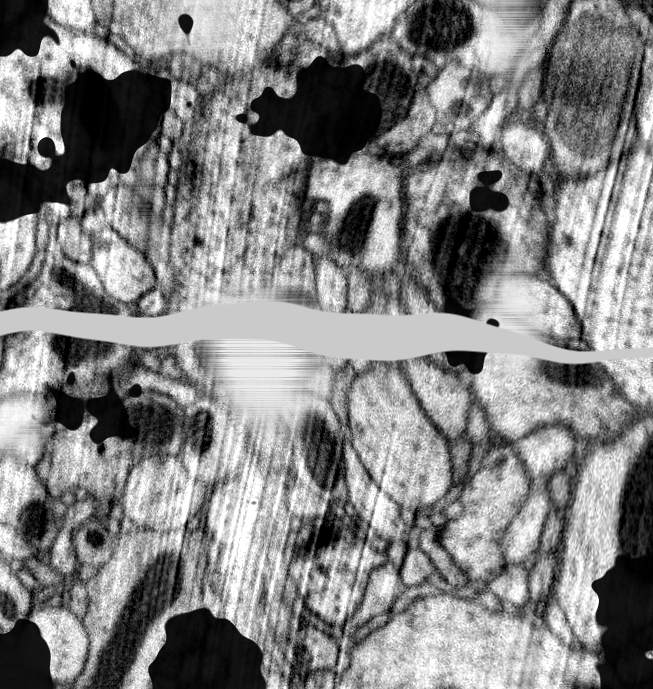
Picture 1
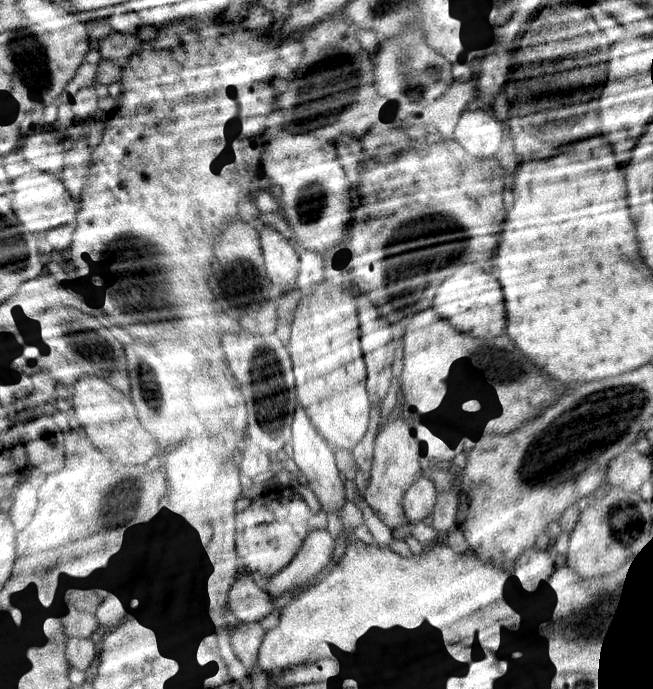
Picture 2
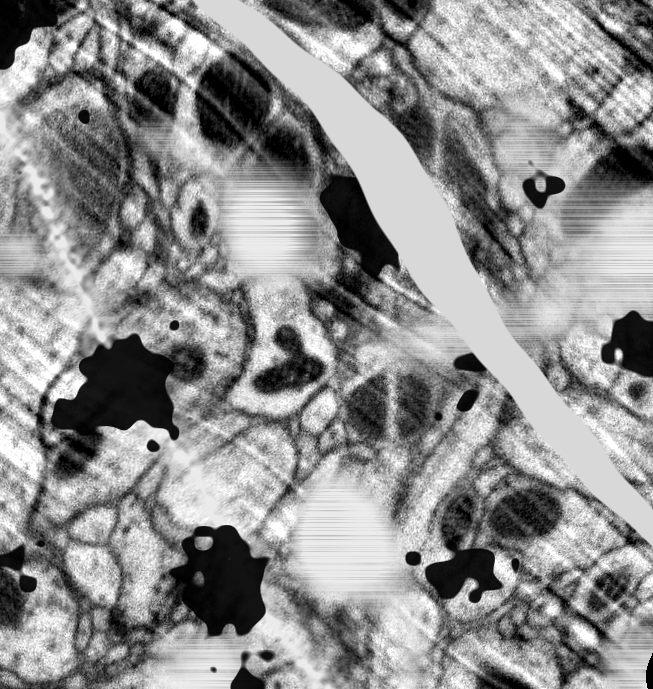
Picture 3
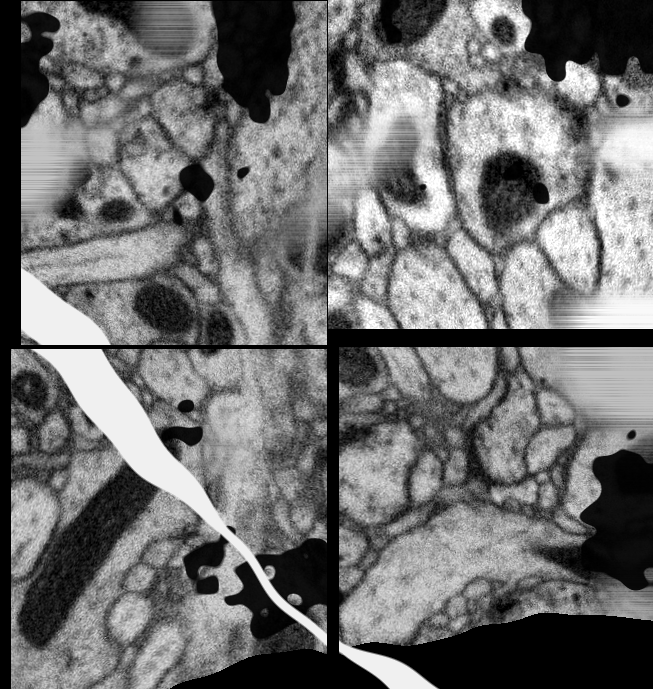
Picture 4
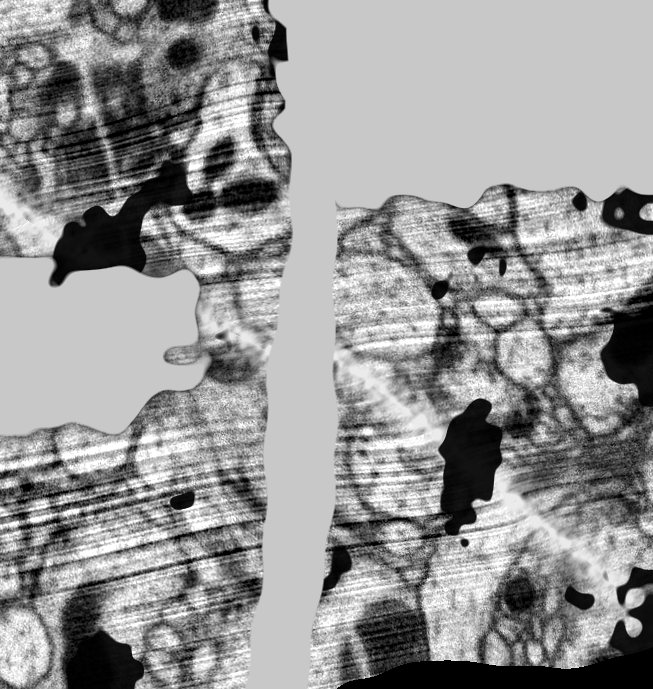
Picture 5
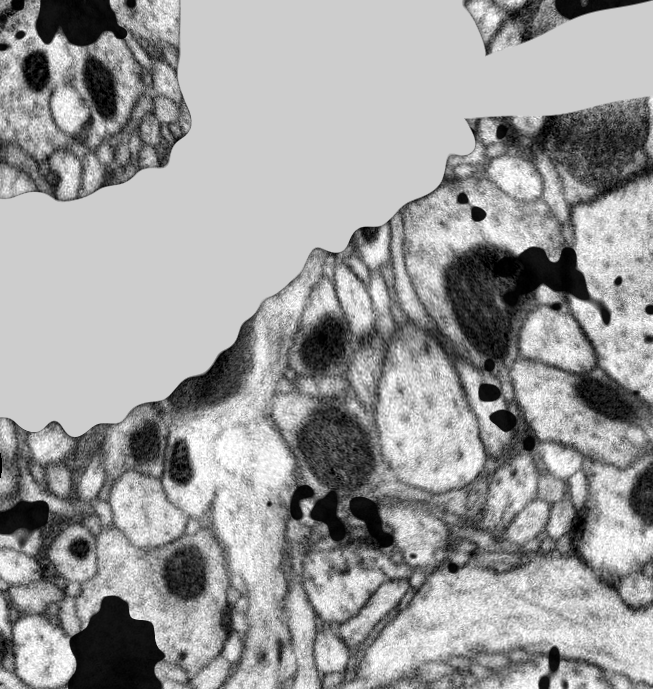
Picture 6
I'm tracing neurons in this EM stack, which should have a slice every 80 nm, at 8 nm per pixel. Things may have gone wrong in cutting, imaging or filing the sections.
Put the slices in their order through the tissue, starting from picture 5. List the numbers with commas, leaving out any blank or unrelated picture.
5, 3, 4, 1, 2, 6

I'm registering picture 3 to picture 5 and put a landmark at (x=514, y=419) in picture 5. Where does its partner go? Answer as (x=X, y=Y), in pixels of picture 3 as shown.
(x=127, y=632)

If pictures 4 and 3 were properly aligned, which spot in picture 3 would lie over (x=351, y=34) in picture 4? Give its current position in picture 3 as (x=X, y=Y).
(x=339, y=253)

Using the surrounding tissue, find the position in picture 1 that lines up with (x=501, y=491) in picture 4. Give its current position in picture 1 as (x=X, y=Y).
(x=475, y=590)

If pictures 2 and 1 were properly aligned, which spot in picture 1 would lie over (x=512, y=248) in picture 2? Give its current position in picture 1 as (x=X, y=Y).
(x=568, y=263)

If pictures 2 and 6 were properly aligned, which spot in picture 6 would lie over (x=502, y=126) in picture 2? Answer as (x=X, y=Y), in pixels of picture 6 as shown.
(x=544, y=173)

